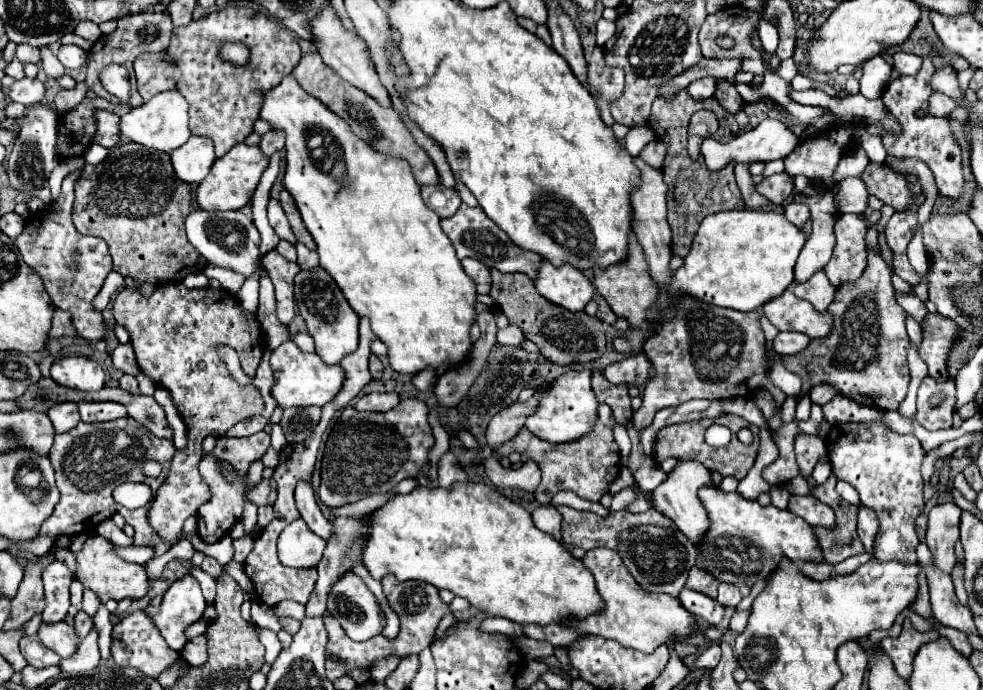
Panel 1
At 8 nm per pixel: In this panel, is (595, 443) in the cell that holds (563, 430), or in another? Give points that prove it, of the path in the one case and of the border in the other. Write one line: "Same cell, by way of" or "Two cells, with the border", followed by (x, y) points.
Two cells, with the border (537, 438), (556, 446), (558, 444), (575, 442), (577, 439), (585, 438), (585, 435), (590, 434), (595, 423), (598, 422), (598, 415)

